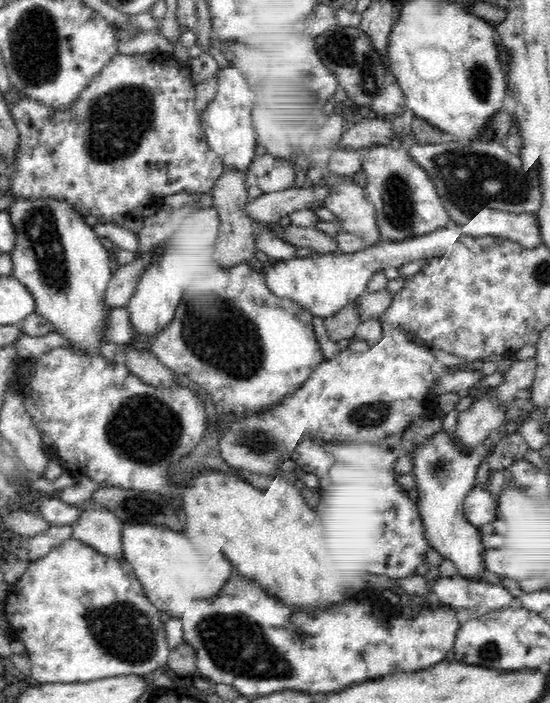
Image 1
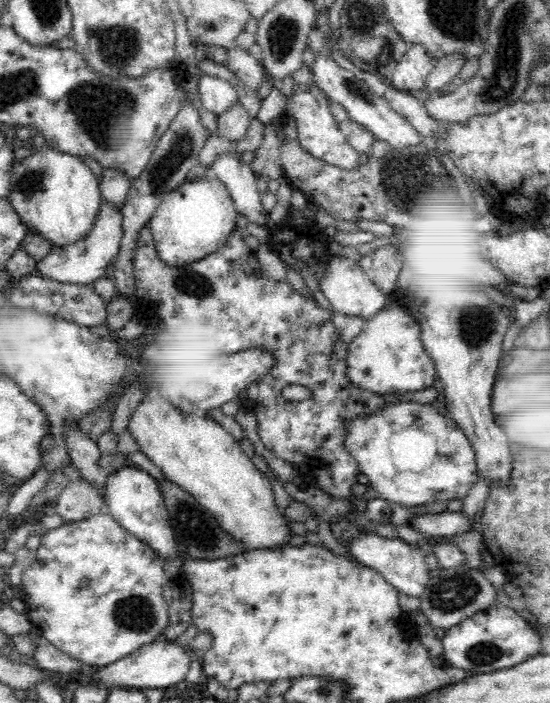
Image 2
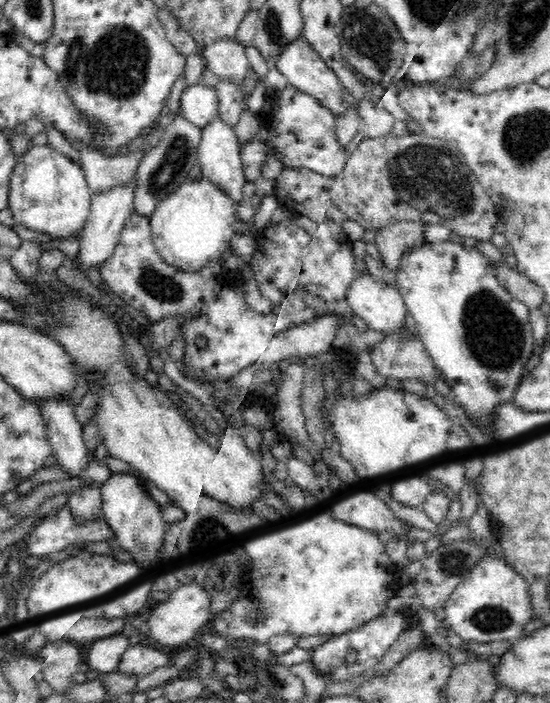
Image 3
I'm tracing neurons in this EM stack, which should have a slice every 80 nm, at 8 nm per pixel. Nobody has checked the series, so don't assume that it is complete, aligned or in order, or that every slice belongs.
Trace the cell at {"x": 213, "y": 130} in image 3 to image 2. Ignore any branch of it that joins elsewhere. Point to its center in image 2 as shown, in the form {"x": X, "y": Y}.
{"x": 241, "y": 181}

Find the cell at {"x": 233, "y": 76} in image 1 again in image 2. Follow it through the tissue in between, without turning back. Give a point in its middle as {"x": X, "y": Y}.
{"x": 217, "y": 94}

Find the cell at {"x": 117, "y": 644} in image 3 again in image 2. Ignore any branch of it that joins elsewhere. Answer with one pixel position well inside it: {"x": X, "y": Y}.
{"x": 89, "y": 702}

